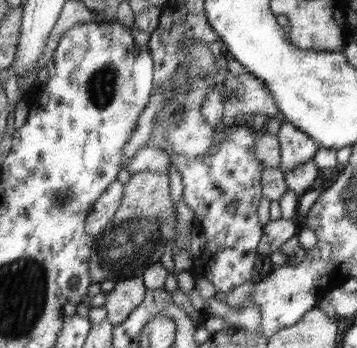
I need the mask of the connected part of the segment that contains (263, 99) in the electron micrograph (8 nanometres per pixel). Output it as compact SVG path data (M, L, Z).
M249 71L229 72L221 93L224 105L223 128L240 122L245 113L260 113L268 118L277 117L282 122L286 121L265 82Z

